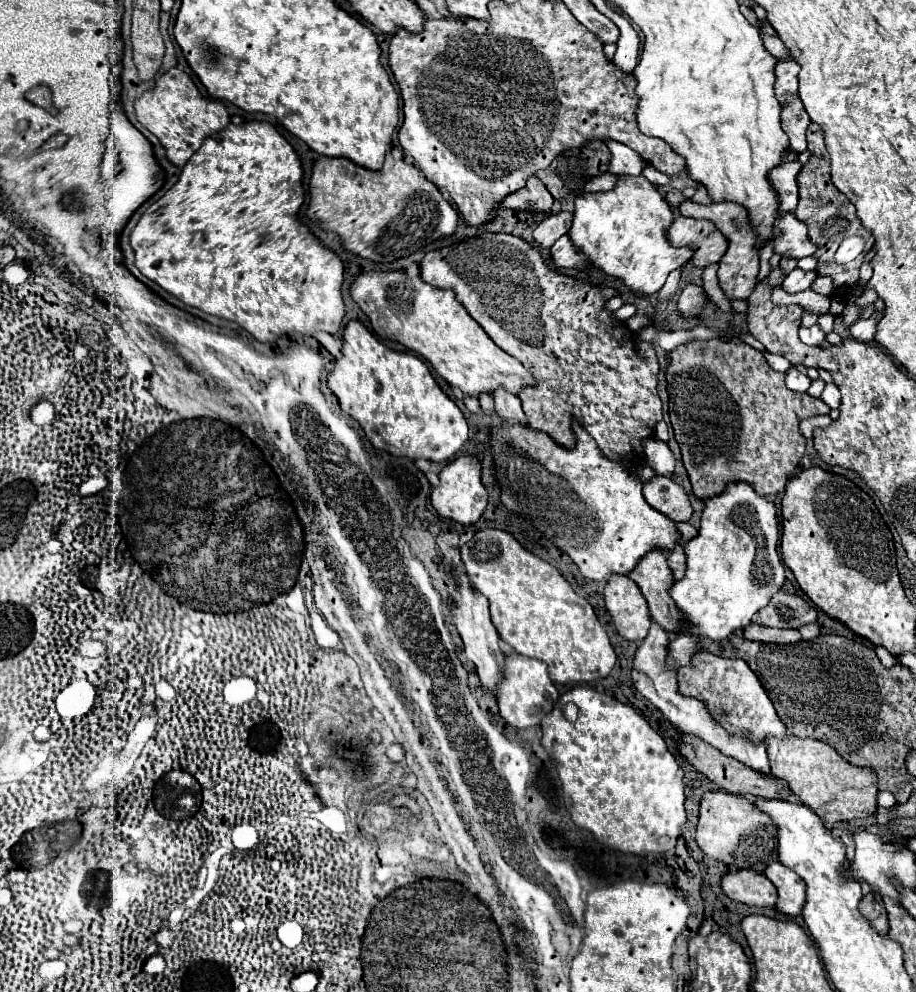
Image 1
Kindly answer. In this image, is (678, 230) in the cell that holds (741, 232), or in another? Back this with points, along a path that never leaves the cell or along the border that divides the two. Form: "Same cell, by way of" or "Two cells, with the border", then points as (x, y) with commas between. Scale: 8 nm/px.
Two cells, with the border (682, 215), (685, 217), (708, 219), (726, 237), (728, 249), (718, 263)

